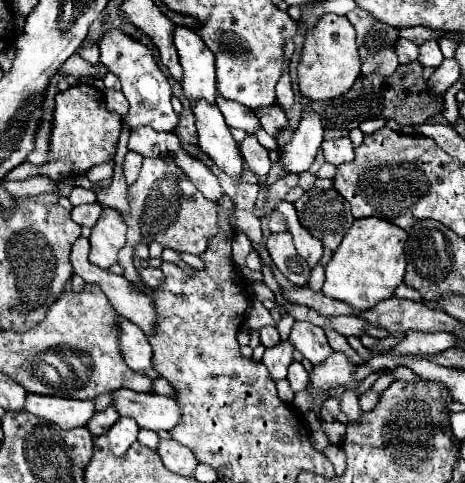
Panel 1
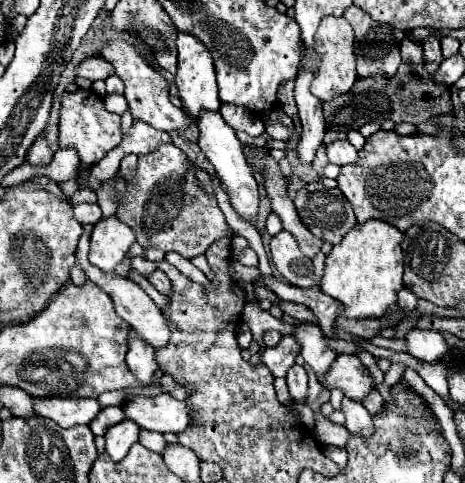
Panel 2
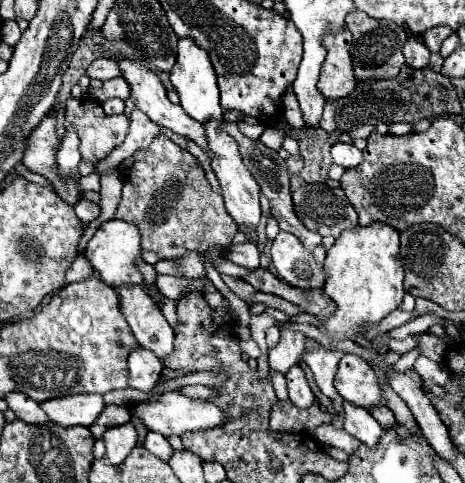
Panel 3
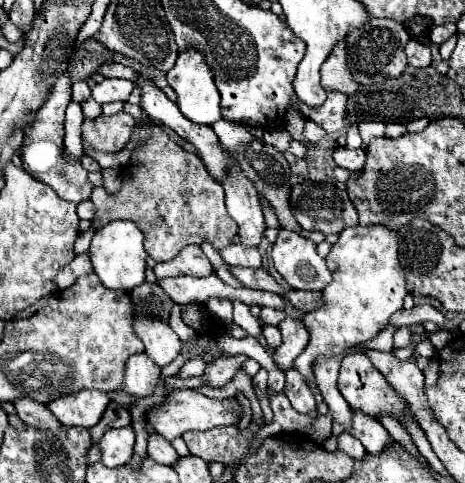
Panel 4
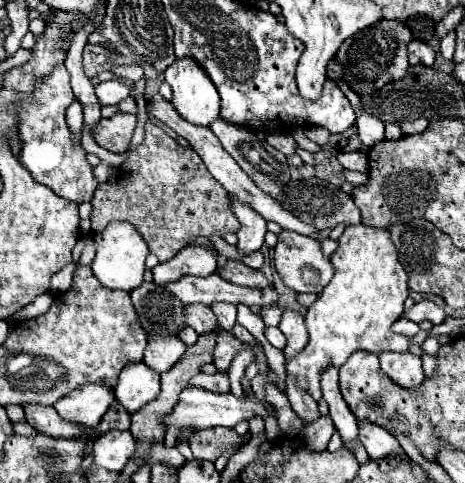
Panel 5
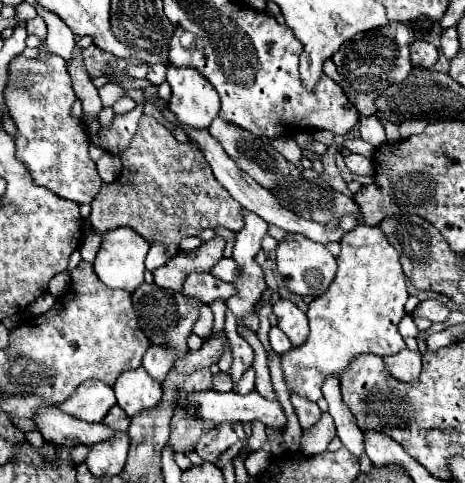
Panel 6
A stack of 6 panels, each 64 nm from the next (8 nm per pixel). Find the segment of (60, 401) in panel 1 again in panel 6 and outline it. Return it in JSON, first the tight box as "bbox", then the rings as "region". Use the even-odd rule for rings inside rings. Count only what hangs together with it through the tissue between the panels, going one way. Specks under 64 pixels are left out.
{"bbox":[58,380,116,422],"region":[[[86,380],[58,408],[64,414],[74,416],[78,420],[102,422],[102,418],[114,404],[116,404],[116,396],[110,386],[106,386],[100,380]]]}

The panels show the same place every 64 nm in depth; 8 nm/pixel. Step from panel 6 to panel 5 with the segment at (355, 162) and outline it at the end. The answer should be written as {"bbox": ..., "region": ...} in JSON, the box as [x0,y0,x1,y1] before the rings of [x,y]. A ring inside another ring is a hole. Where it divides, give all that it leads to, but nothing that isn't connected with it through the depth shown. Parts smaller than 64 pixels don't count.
{"bbox":[338,152,368,172],"region":[[[340,152],[338,162],[346,170],[356,170],[356,172],[368,172],[368,156],[364,152]]]}

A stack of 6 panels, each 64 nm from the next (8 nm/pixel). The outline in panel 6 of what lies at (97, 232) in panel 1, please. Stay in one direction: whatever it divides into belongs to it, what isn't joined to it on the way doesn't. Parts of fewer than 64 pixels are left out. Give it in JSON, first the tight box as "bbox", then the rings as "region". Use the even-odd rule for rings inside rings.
{"bbox":[94,228,148,292],"region":[[[118,228],[112,232],[102,234],[102,244],[94,260],[94,272],[96,276],[108,286],[108,288],[120,288],[126,292],[134,292],[144,282],[144,258],[148,254],[148,242],[140,238],[130,228]]]}

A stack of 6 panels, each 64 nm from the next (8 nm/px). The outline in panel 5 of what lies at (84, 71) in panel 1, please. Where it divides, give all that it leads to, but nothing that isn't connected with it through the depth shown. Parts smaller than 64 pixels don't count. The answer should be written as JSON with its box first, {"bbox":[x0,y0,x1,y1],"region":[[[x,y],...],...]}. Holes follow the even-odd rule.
{"bbox":[112,64,144,82],"region":[[[130,64],[130,66],[116,66],[116,68],[112,68],[112,74],[120,76],[120,78],[126,78],[126,80],[132,80],[132,82],[138,82],[142,78],[144,70],[138,64]]]}

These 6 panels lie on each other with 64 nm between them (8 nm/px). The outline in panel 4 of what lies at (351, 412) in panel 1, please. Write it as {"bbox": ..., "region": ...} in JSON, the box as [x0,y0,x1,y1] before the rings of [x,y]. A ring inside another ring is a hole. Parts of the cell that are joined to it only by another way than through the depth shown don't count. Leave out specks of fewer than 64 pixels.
{"bbox":[352,412,392,454],"region":[[[352,412],[352,436],[358,438],[370,454],[378,454],[392,444],[386,428],[378,420],[372,420],[372,416],[364,416],[364,412]]]}

